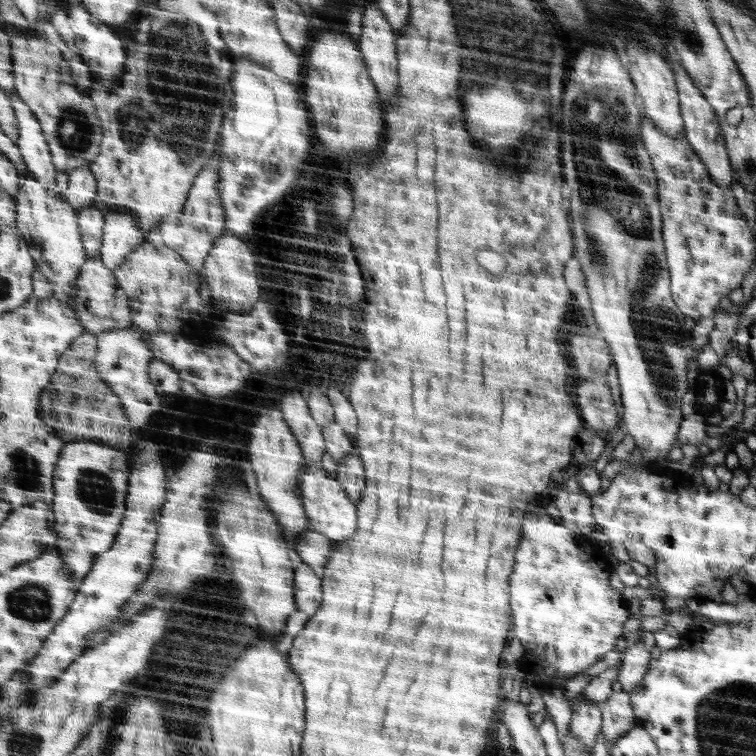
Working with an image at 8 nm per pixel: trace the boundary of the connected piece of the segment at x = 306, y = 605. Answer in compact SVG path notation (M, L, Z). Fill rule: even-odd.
M299 562L295 570L296 578L296 607L308 618L320 608L322 601L321 578L315 575L315 570L307 564Z

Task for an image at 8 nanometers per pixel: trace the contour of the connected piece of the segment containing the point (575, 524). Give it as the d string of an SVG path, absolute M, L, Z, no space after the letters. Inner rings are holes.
M562 490L555 497L554 502L560 510L563 525L578 536L590 536L590 533L597 529L589 494L588 496L585 492L570 494L570 492Z

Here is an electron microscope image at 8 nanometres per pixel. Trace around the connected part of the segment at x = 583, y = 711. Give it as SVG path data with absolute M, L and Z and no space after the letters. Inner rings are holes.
M581 696L576 697L577 704L572 708L571 721L569 730L574 731L580 736L580 740L584 740L584 747L594 749L596 737L601 732L601 724L603 721L601 708L597 702L589 702Z

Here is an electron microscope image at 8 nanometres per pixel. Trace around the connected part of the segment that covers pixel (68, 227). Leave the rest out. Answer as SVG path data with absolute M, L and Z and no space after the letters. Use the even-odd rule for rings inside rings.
M31 170L21 177L17 198L17 226L28 241L37 268L48 275L55 288L55 296L76 310L79 292L80 267L87 260L80 234L78 211L63 195L46 188Z

